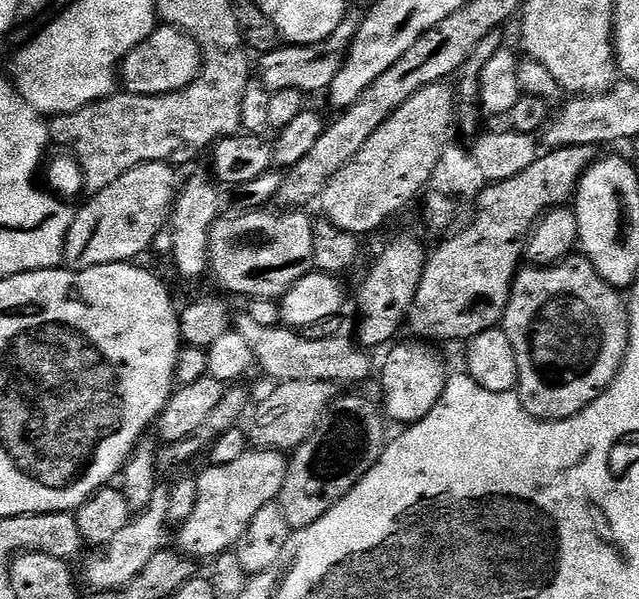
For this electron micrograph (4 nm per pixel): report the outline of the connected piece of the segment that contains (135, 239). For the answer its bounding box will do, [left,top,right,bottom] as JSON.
[64,163,176,271]

